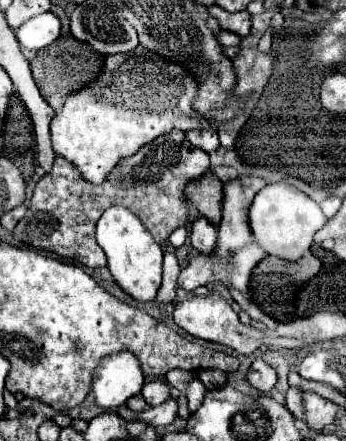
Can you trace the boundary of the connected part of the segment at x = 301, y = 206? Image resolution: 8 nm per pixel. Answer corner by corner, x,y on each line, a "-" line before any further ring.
285,182
267,184
257,192
255,200
249,206
249,226
253,230
255,242
271,256
283,260
299,260
309,246
313,244
313,234
327,222
319,204
313,202
307,194
293,188

